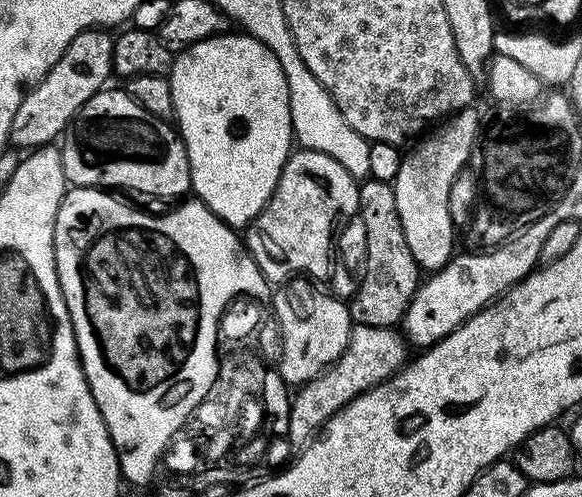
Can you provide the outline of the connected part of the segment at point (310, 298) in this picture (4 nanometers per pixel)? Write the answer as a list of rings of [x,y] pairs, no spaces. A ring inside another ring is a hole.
[[[294,277],[285,284],[284,289],[278,289],[274,295],[274,314],[272,319],[278,327],[280,340],[280,358],[276,364],[278,376],[291,389],[297,389],[302,384],[312,381],[317,375],[321,375],[326,368],[331,367],[344,353],[344,349],[350,340],[350,329],[352,320],[347,300],[337,299],[326,291],[321,291],[317,282],[306,277]]]

